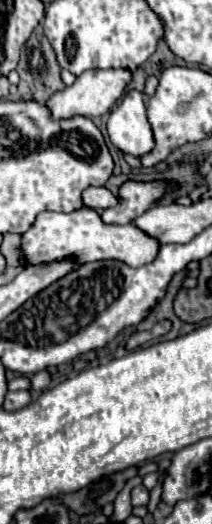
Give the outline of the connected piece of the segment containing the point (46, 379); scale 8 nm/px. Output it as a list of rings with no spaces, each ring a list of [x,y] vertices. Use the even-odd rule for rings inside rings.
[[[48,371],[34,373],[34,375],[32,375],[32,381],[30,381],[30,385],[32,385],[34,391],[44,391],[44,389],[48,387],[48,383],[50,383],[50,375],[48,375]]]

